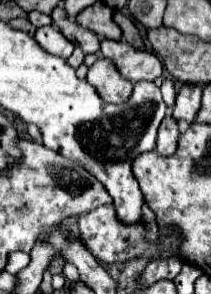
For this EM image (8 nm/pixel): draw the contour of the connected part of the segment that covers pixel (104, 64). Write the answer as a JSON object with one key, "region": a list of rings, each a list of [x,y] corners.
{"region":[[[98,58],[90,70],[86,80],[98,90],[98,94],[102,96],[104,102],[108,104],[122,104],[130,98],[132,94],[132,86],[126,78],[122,78],[114,66],[112,60],[108,58]]]}

